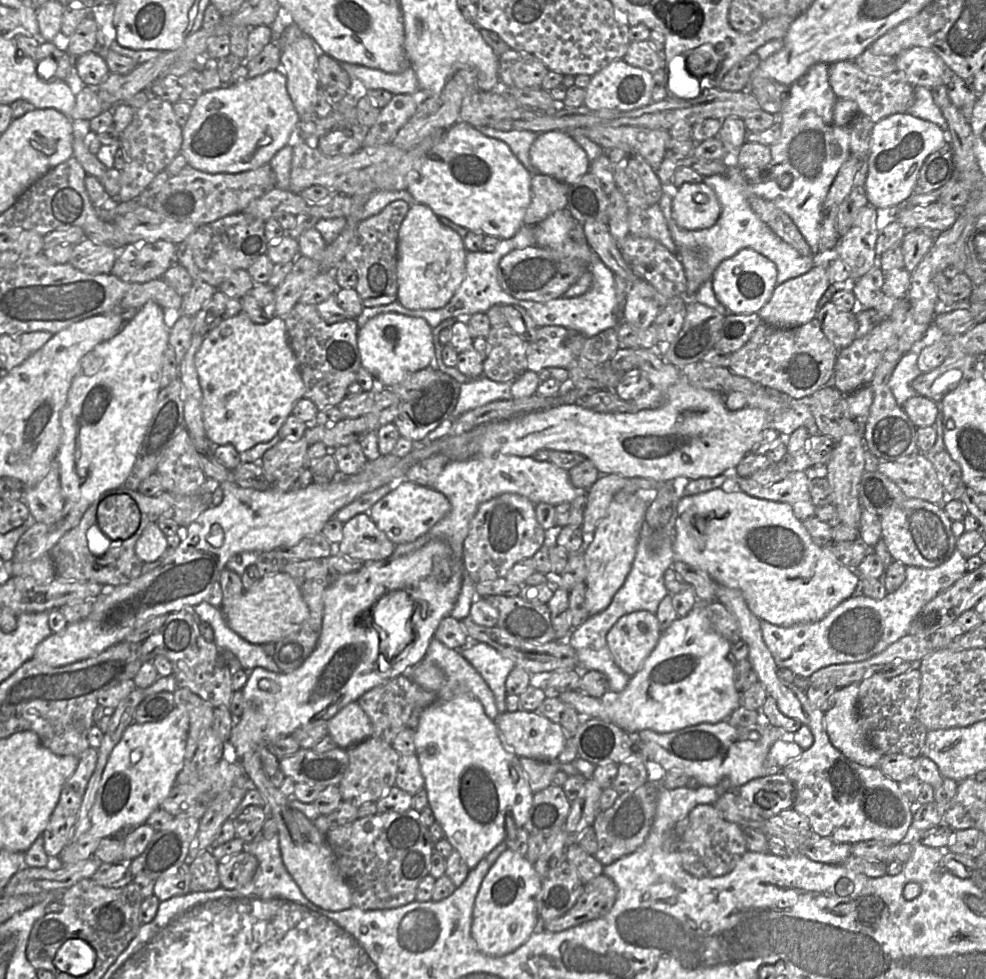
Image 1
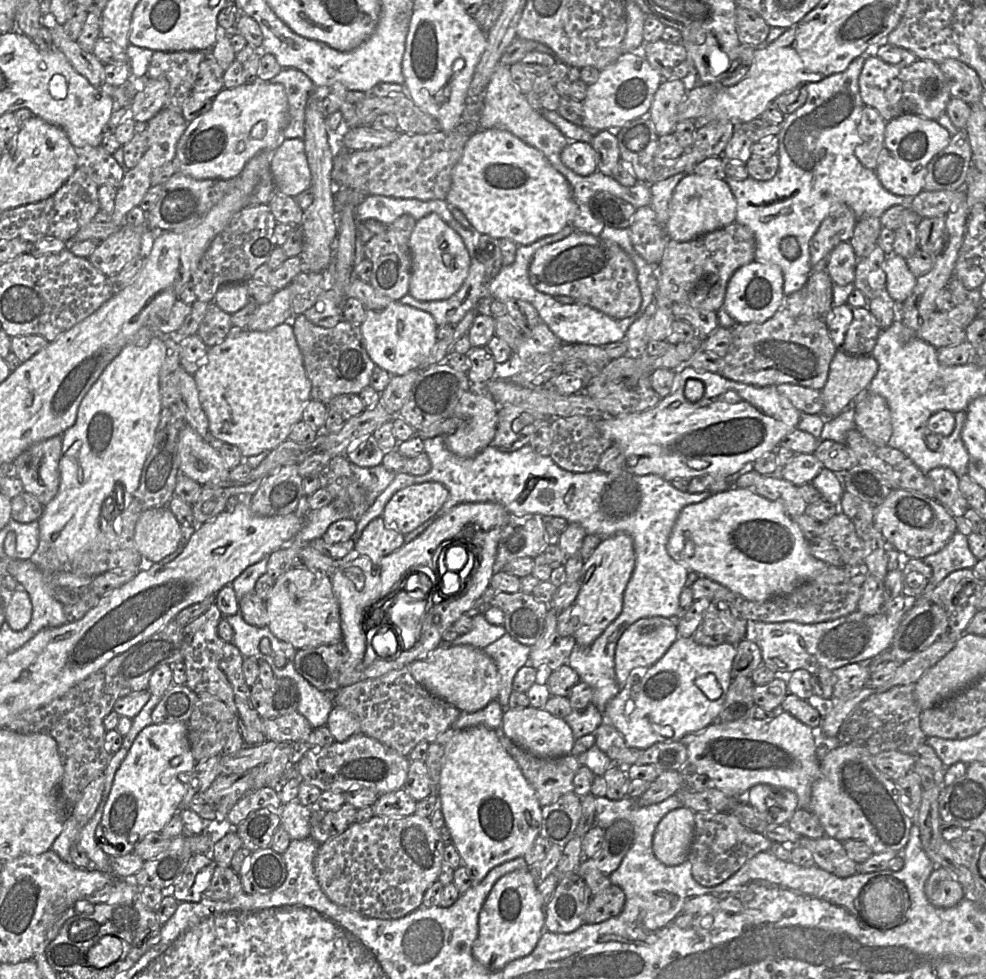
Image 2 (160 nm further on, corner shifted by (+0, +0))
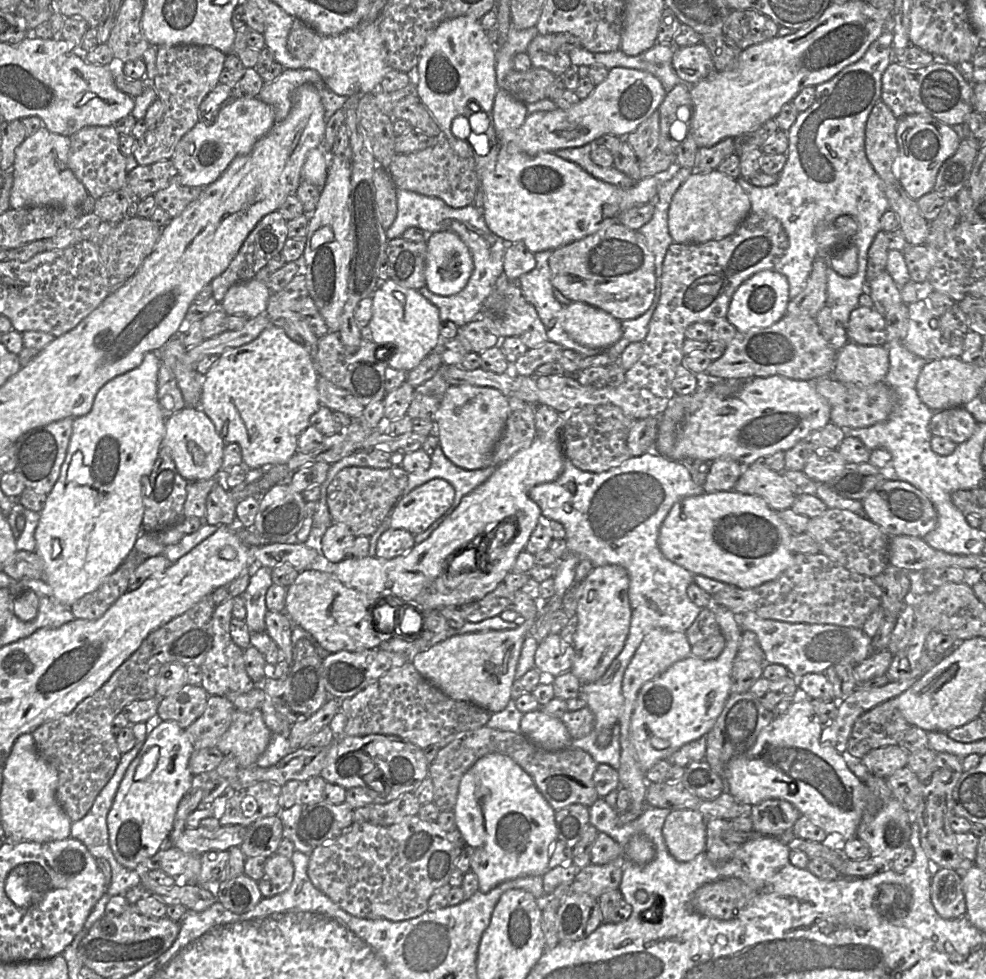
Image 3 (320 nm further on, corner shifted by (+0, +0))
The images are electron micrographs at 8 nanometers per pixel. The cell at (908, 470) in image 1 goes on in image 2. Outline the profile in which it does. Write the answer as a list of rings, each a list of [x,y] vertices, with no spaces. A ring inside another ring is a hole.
[[[938,467],[926,473],[935,489],[935,500],[956,519],[963,517],[969,509],[966,499],[959,489],[959,478],[949,468]]]

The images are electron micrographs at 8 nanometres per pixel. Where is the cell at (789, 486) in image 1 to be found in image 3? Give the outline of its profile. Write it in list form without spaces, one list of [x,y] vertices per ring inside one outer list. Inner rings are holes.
[[[762,460],[744,467],[734,490],[764,498],[776,512],[791,508],[795,500],[783,474],[769,469]]]

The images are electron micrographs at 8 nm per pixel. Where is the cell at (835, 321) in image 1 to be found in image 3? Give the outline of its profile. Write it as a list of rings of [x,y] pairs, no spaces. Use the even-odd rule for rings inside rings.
[[[857,307],[849,318],[846,328],[849,341],[867,346],[887,344],[886,322],[876,309]]]

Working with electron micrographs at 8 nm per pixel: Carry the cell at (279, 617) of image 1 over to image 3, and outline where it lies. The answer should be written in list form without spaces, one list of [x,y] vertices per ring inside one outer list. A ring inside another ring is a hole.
[[[304,569],[299,572],[294,583],[287,588],[284,612],[295,626],[308,632],[319,648],[326,653],[376,649],[384,641],[395,637],[395,632],[407,633],[407,631],[413,630],[412,633],[415,633],[415,629],[419,627],[419,622],[421,630],[423,629],[422,616],[417,609],[410,604],[396,602],[393,605],[387,603],[392,608],[387,614],[390,621],[387,626],[393,631],[379,631],[373,617],[373,610],[379,601],[382,600],[369,598],[366,594],[344,585],[332,573]],[[409,610],[413,610],[414,614],[408,620],[408,628],[403,630],[403,619]],[[400,613],[402,613],[402,618],[399,620]]]

